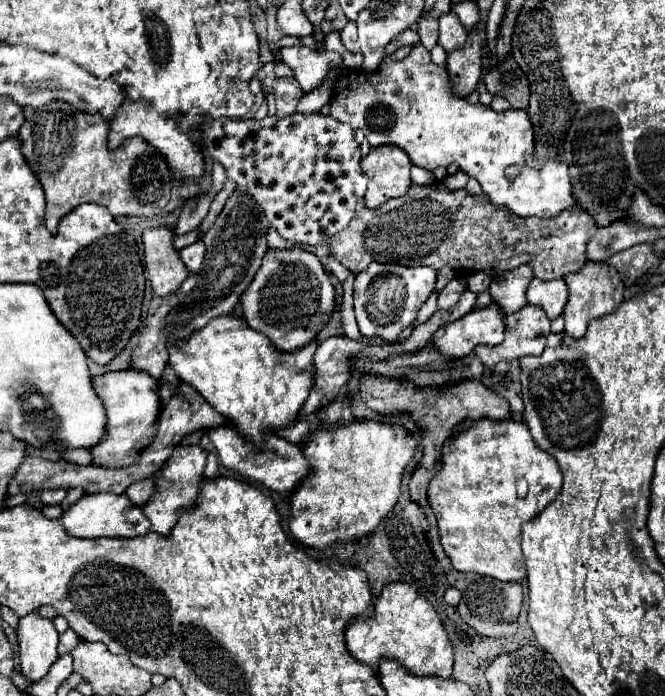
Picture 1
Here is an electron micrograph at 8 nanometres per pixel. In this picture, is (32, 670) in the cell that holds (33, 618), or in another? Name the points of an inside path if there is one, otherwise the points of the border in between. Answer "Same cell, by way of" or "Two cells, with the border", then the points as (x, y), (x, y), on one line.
Same cell, by way of (38, 645)

